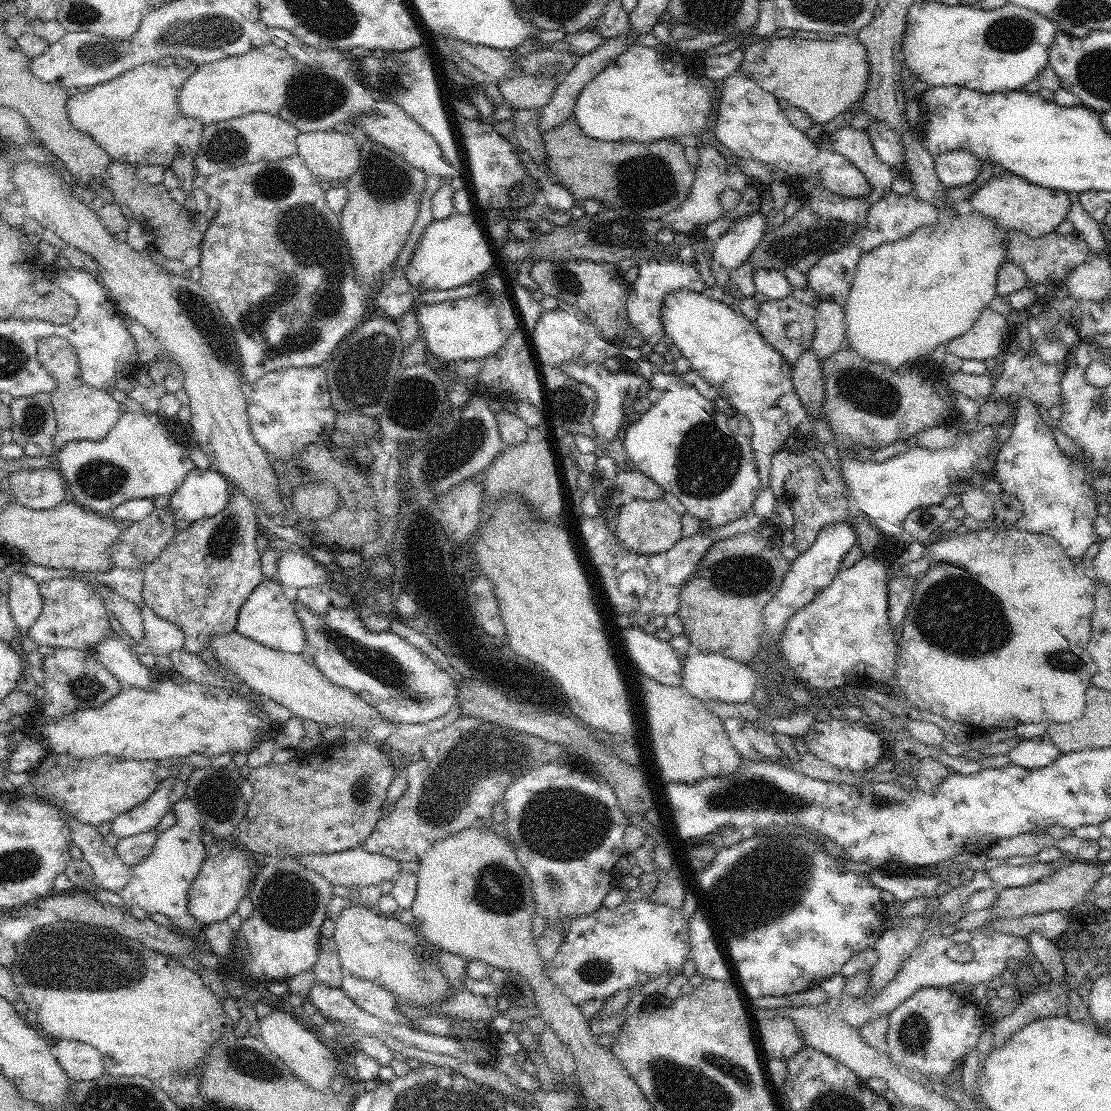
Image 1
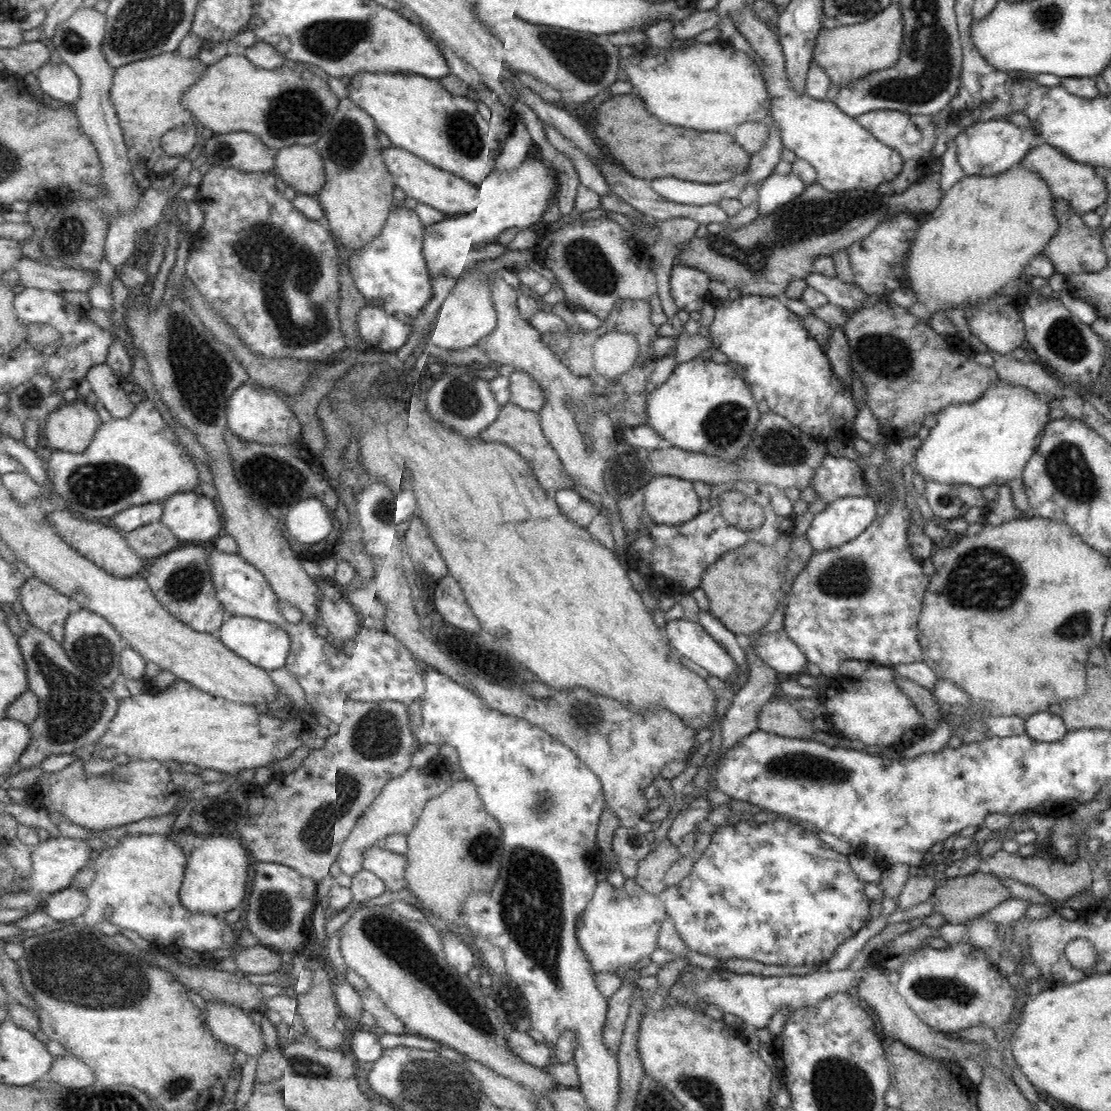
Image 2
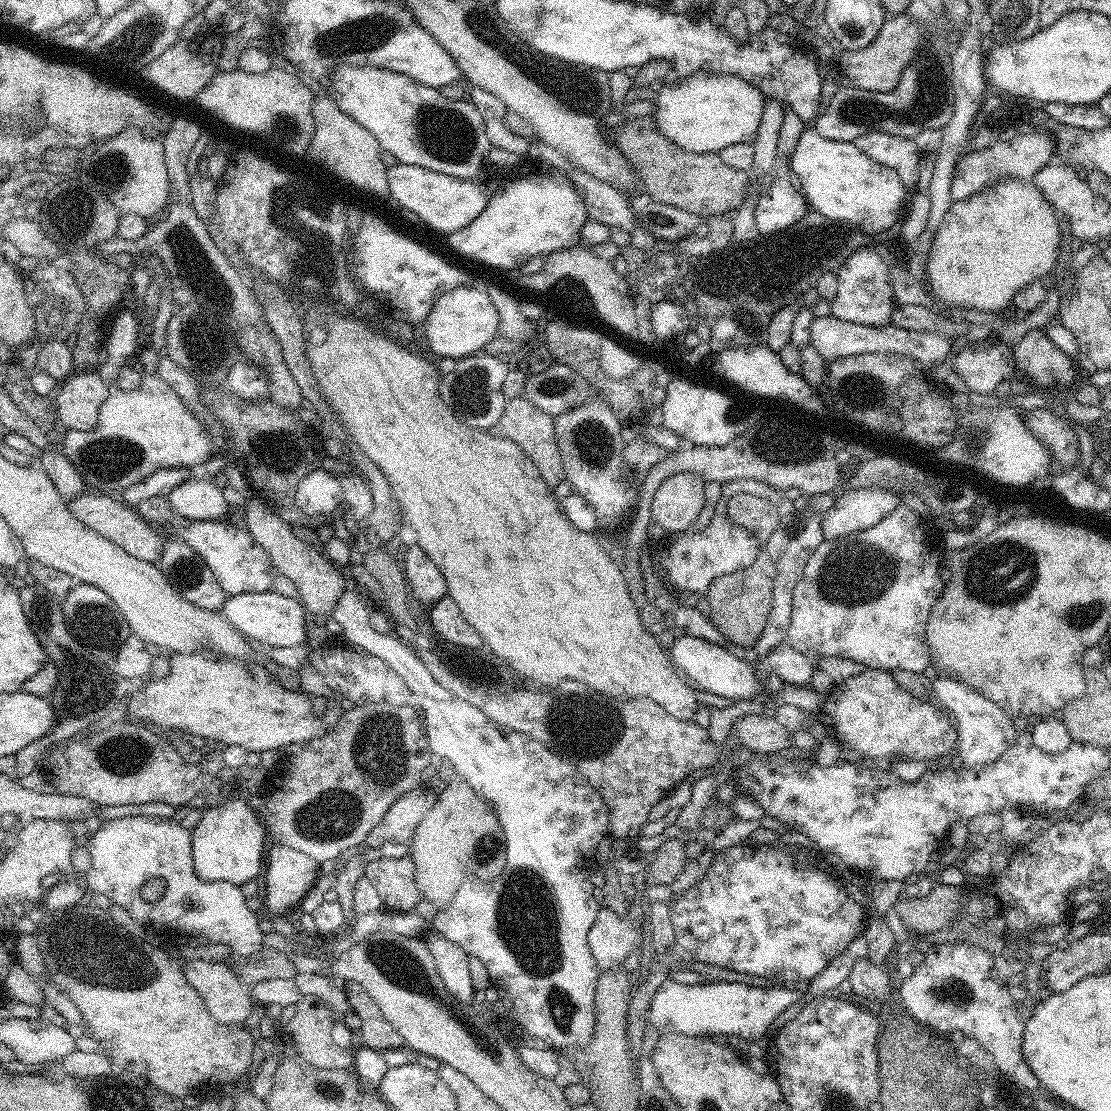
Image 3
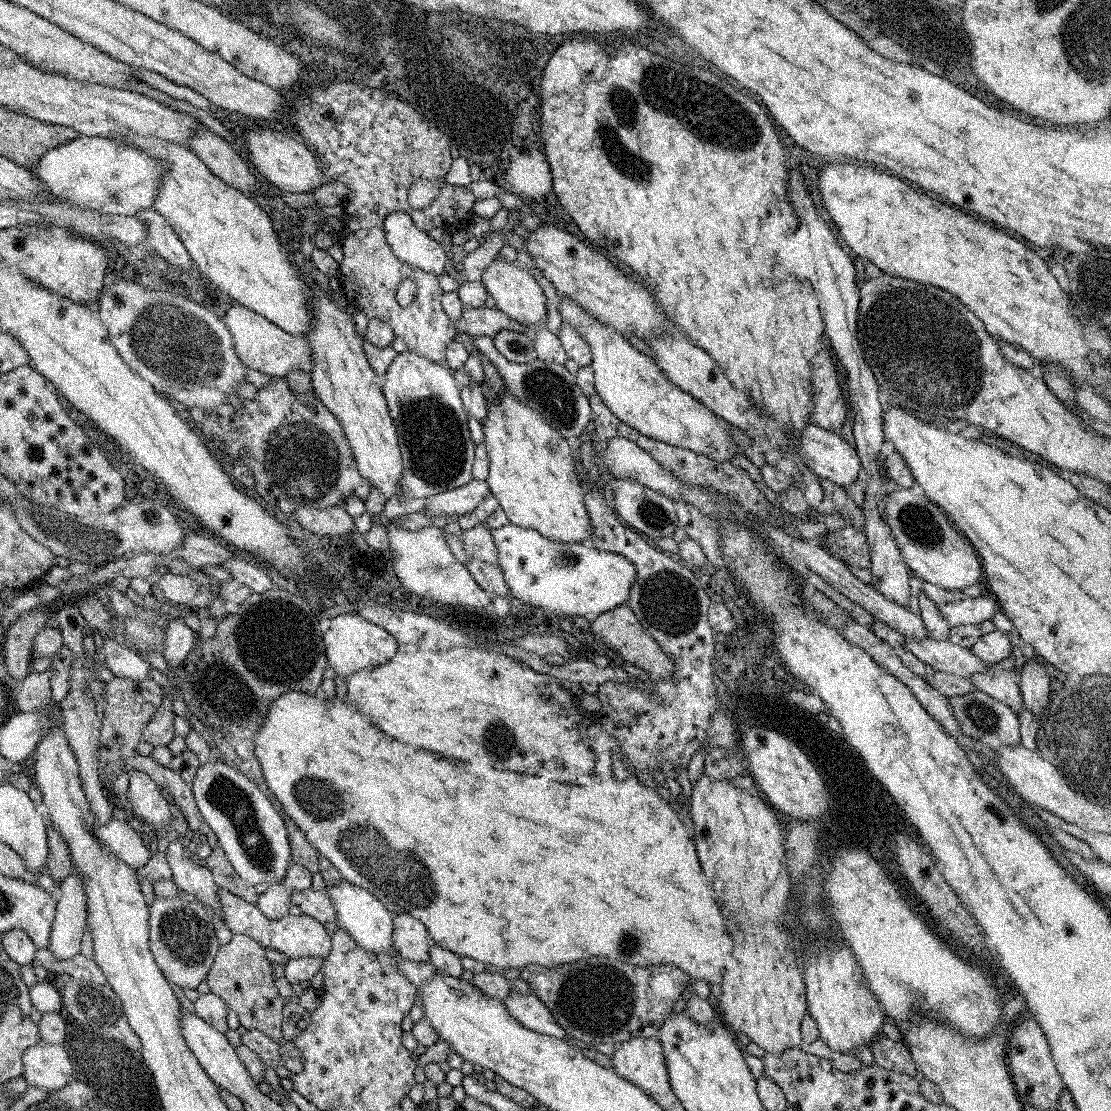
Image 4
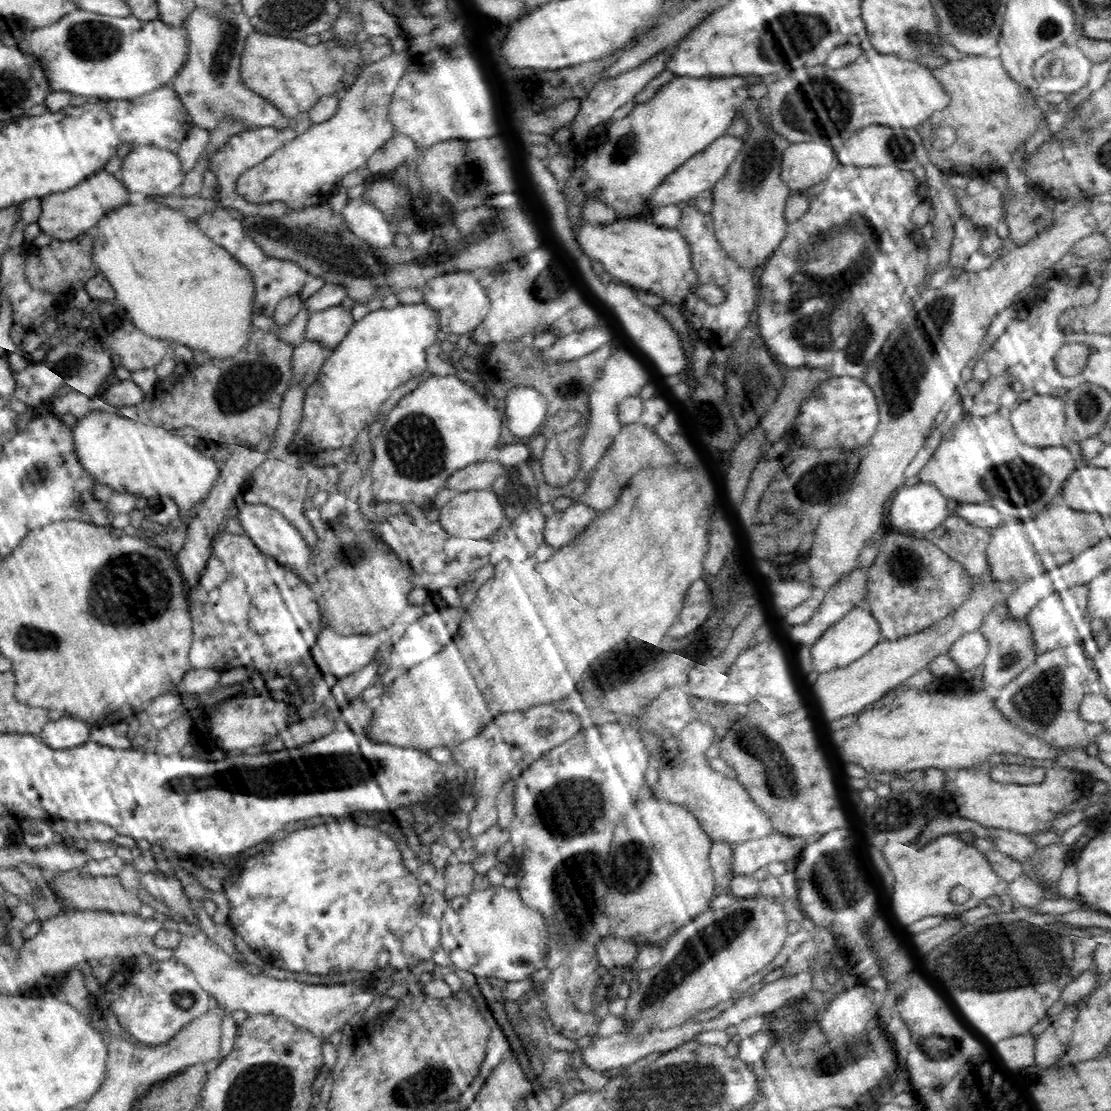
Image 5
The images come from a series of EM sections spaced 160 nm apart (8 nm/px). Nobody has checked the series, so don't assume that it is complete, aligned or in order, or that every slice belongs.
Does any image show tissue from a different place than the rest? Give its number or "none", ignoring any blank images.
4

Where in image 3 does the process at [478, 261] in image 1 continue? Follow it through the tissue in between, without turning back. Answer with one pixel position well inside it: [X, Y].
[532, 214]

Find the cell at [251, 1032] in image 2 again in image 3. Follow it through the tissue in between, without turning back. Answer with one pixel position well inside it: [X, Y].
[229, 1004]

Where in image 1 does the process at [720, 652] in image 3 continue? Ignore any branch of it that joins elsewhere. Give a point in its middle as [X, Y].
[653, 657]

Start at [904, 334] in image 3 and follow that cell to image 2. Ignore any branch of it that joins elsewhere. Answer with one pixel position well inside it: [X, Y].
[848, 297]

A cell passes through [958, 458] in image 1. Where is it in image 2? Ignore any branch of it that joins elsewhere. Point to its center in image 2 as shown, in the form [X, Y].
[984, 443]

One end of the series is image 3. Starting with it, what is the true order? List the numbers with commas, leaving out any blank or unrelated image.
3, 2, 5, 1

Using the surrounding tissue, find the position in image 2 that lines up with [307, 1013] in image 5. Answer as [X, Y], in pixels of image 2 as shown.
[795, 1006]

